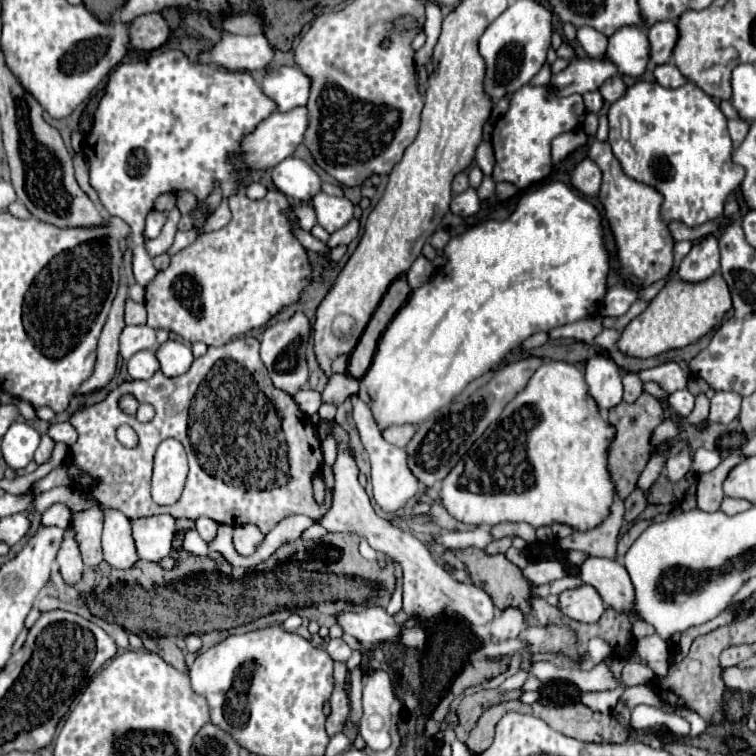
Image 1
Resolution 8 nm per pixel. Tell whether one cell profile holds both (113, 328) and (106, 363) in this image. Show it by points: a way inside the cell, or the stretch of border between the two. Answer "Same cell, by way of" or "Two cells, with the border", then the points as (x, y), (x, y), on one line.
Same cell, by way of (107, 346)

